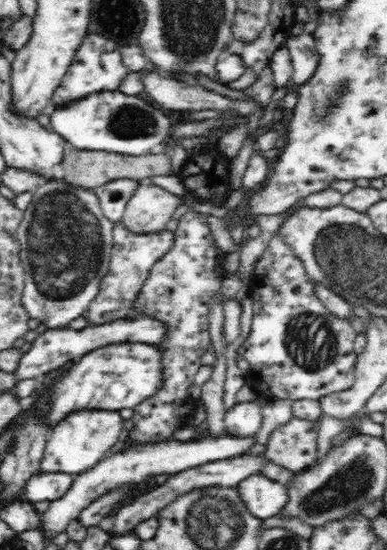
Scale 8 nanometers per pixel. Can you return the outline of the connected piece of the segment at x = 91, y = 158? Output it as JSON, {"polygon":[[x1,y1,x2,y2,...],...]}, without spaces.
{"polygon":[[97,148,76,149,60,159,57,172,65,179,81,186,96,188,113,179,132,177,141,180,153,176,172,175,170,158,161,149,147,153,121,153]]}

